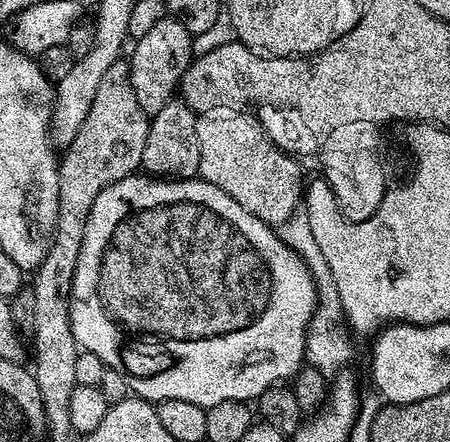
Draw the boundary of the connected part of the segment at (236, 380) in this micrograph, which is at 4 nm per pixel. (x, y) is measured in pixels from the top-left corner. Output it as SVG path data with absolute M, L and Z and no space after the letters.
M133 175L110 183L94 199L90 215L86 219L86 231L82 235L82 251L78 251L78 267L74 267L71 286L66 294L70 327L81 350L98 355L105 366L120 371L128 381L128 388L145 401L159 403L166 399L186 399L186 403L198 403L205 411L227 401L255 402L271 385L292 379L306 358L306 335L312 312L316 310L316 280L308 270L308 264L279 237L275 228L259 221L246 207L234 203L226 191L214 187L203 179L177 181L153 179L148 175Z

